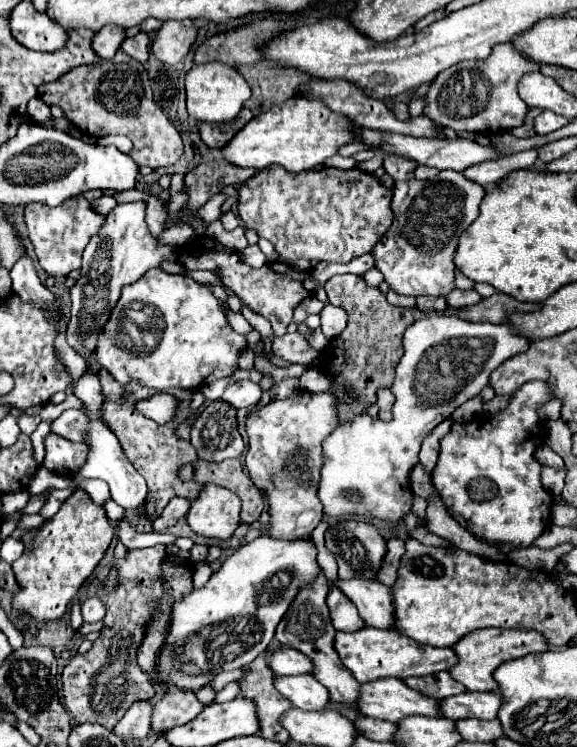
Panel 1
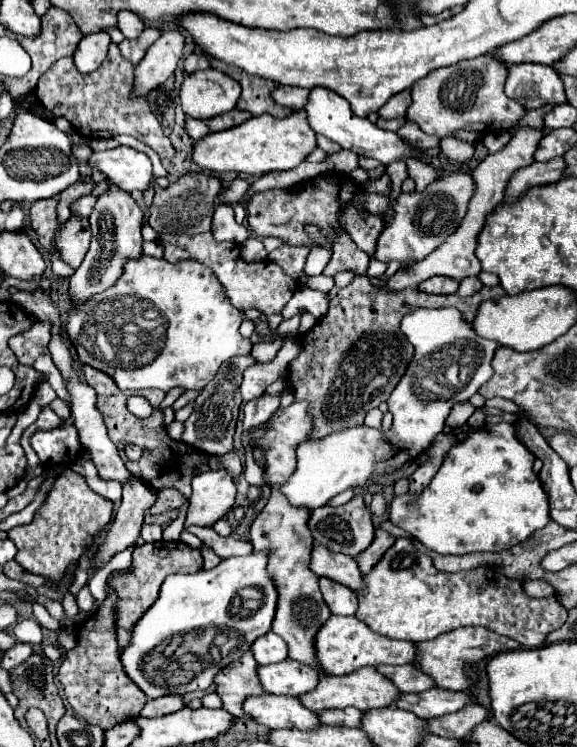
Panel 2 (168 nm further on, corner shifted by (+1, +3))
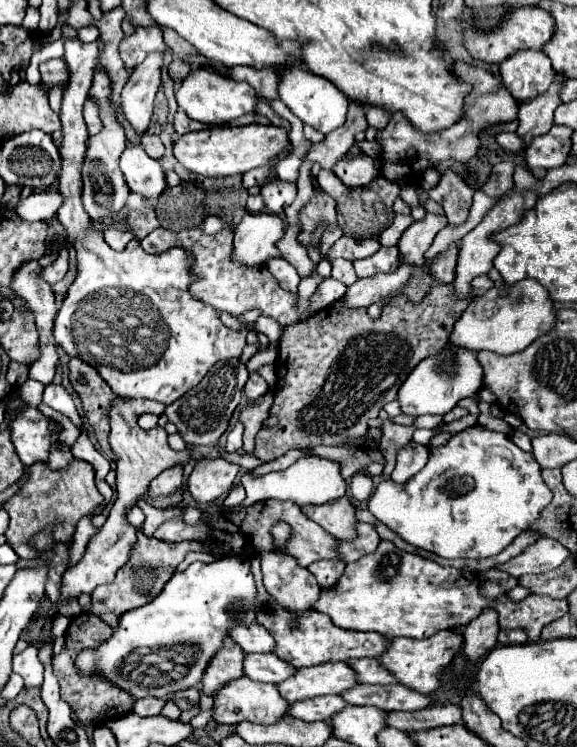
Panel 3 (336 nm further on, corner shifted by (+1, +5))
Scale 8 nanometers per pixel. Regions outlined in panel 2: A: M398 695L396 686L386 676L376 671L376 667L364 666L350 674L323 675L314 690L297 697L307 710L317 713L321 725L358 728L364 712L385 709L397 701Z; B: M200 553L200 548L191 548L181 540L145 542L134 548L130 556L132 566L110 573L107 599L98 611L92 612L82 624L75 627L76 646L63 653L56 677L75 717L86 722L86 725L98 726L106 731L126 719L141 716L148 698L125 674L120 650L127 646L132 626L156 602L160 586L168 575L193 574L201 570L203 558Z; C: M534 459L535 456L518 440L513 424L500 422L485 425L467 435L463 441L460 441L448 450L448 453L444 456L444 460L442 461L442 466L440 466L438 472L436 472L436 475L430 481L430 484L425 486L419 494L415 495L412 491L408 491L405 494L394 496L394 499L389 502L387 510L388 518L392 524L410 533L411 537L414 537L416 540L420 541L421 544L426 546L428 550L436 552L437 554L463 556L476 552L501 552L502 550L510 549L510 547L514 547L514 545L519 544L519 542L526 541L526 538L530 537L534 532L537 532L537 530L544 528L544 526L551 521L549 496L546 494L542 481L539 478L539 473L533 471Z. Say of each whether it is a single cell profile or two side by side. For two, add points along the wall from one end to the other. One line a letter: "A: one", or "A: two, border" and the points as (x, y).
A: two, border (316, 712), (327, 708), (345, 708), (349, 706), (356, 707), (363, 712)
B: two, border (107, 587), (116, 597), (113, 604), (114, 630), (116, 642), (120, 649)
C: one

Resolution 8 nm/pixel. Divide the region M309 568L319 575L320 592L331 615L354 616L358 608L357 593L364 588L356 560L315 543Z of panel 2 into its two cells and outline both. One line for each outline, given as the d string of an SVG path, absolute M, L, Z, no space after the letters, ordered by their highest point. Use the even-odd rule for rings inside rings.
M322 544L313 545L309 568L319 577L339 582L354 593L359 593L364 588L363 575L356 560L347 554L333 553L333 550Z
M319 577L319 588L331 615L354 616L358 608L357 593L330 578Z

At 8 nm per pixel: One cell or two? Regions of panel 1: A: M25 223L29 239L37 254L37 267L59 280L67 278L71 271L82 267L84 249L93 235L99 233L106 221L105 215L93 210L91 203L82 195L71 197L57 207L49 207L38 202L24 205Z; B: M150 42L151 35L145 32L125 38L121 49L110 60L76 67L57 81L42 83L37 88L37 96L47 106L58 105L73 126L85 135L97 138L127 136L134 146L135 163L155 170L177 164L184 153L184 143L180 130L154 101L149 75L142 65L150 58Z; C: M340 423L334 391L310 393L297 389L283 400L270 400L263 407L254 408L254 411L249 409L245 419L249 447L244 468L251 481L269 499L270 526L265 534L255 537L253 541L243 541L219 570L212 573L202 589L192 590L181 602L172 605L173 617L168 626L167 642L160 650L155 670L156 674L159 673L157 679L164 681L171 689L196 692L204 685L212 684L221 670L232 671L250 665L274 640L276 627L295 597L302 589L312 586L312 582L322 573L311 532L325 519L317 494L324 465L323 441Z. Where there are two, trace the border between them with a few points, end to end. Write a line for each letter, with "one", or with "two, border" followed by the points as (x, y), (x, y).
A: one
B: two, border (120, 49), (131, 56), (142, 63)
C: two, border (265, 533), (284, 539), (310, 538)

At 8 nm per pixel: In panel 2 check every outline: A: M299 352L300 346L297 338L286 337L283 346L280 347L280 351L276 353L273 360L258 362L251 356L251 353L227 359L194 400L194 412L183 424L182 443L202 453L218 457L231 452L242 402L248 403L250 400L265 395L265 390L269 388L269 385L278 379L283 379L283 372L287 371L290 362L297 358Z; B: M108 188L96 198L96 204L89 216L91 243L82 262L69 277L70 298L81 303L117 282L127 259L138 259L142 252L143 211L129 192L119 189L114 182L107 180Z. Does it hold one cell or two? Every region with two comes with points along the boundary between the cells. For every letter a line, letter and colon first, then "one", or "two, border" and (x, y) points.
A: two, border (256, 361), (242, 373), (239, 392), (243, 401)
B: one

